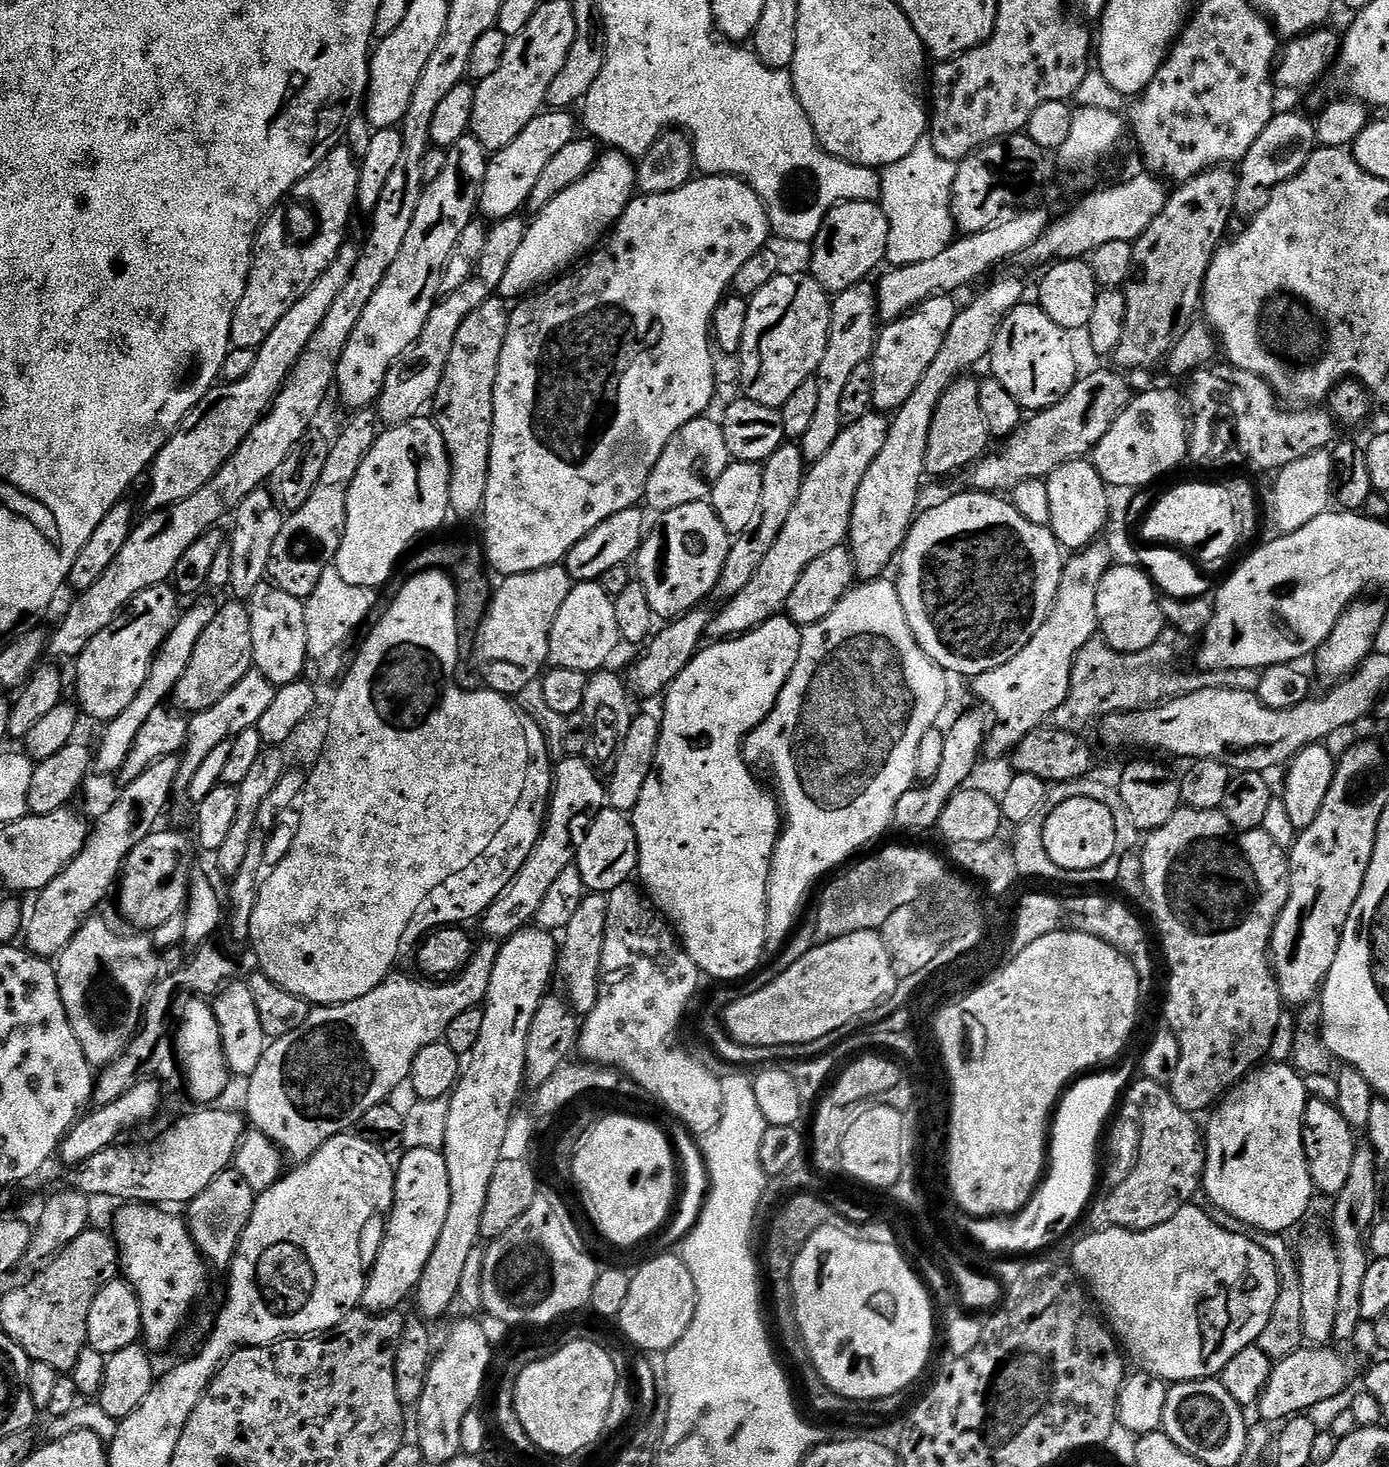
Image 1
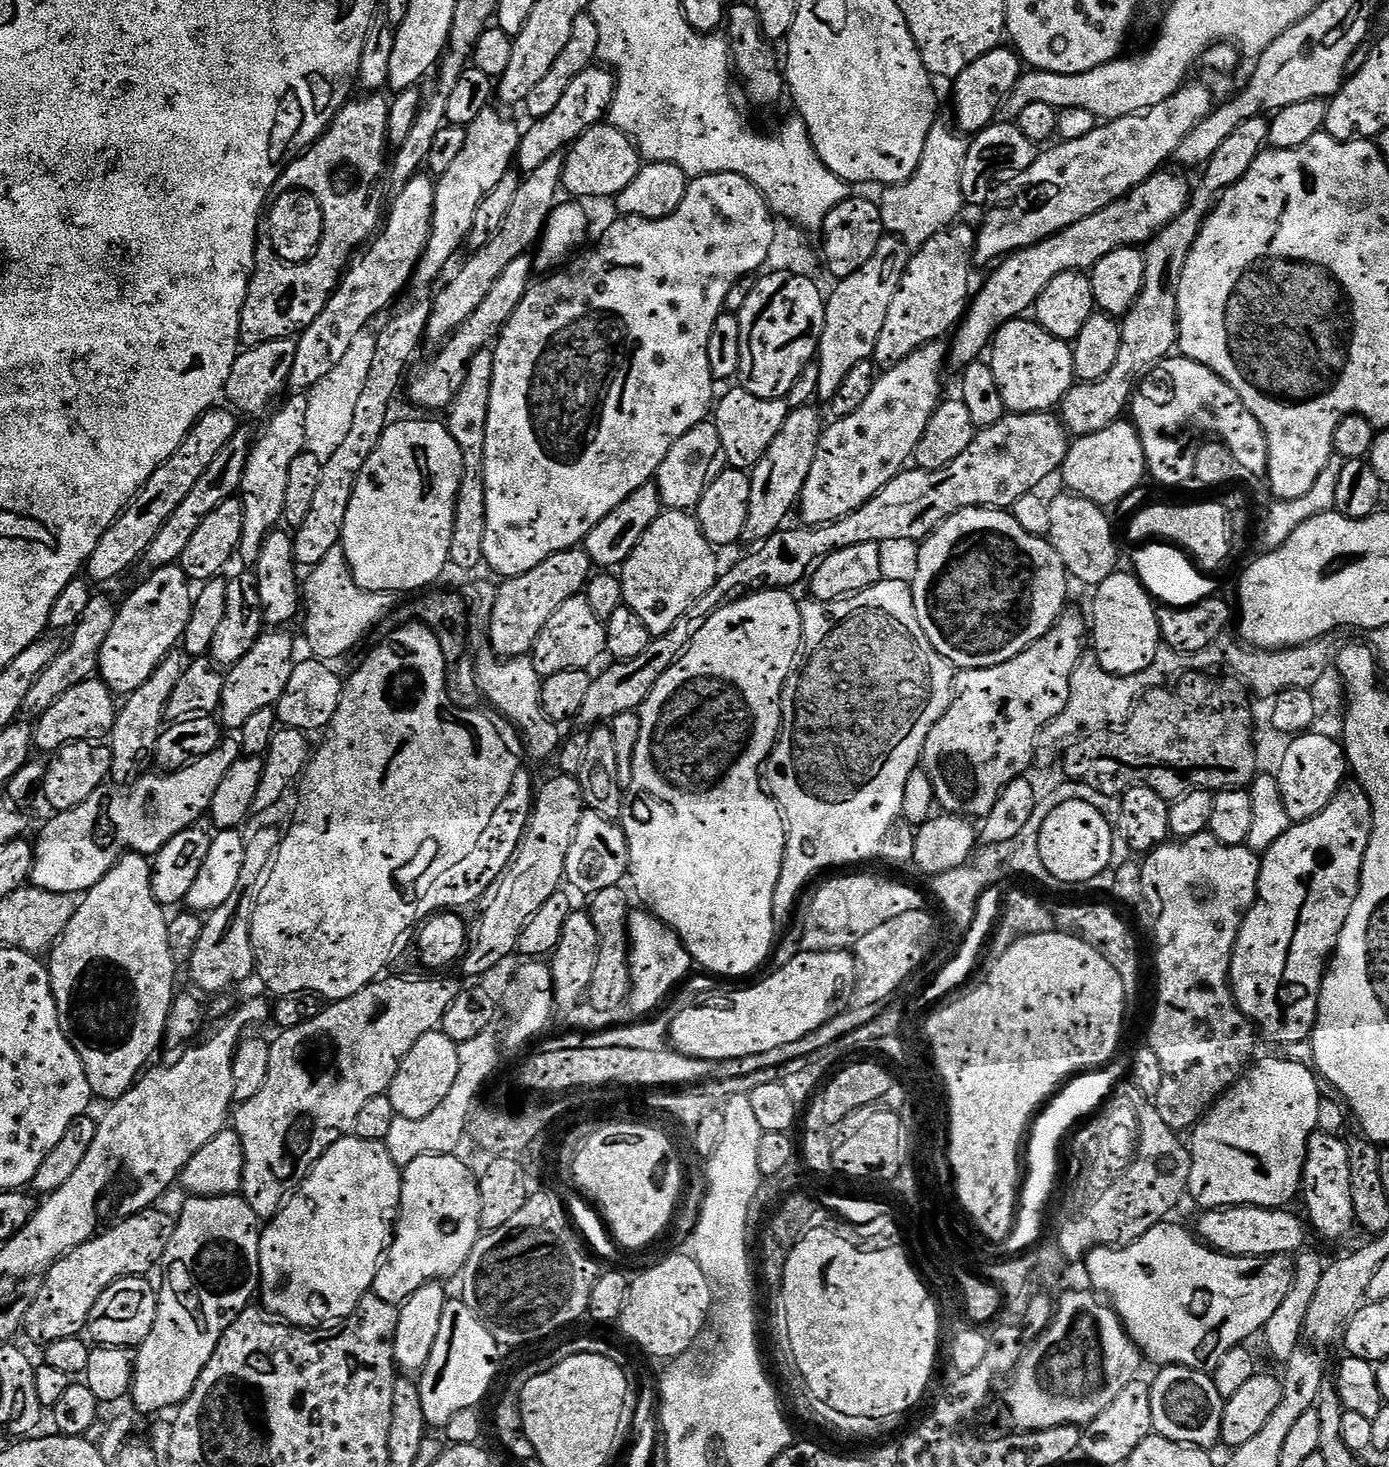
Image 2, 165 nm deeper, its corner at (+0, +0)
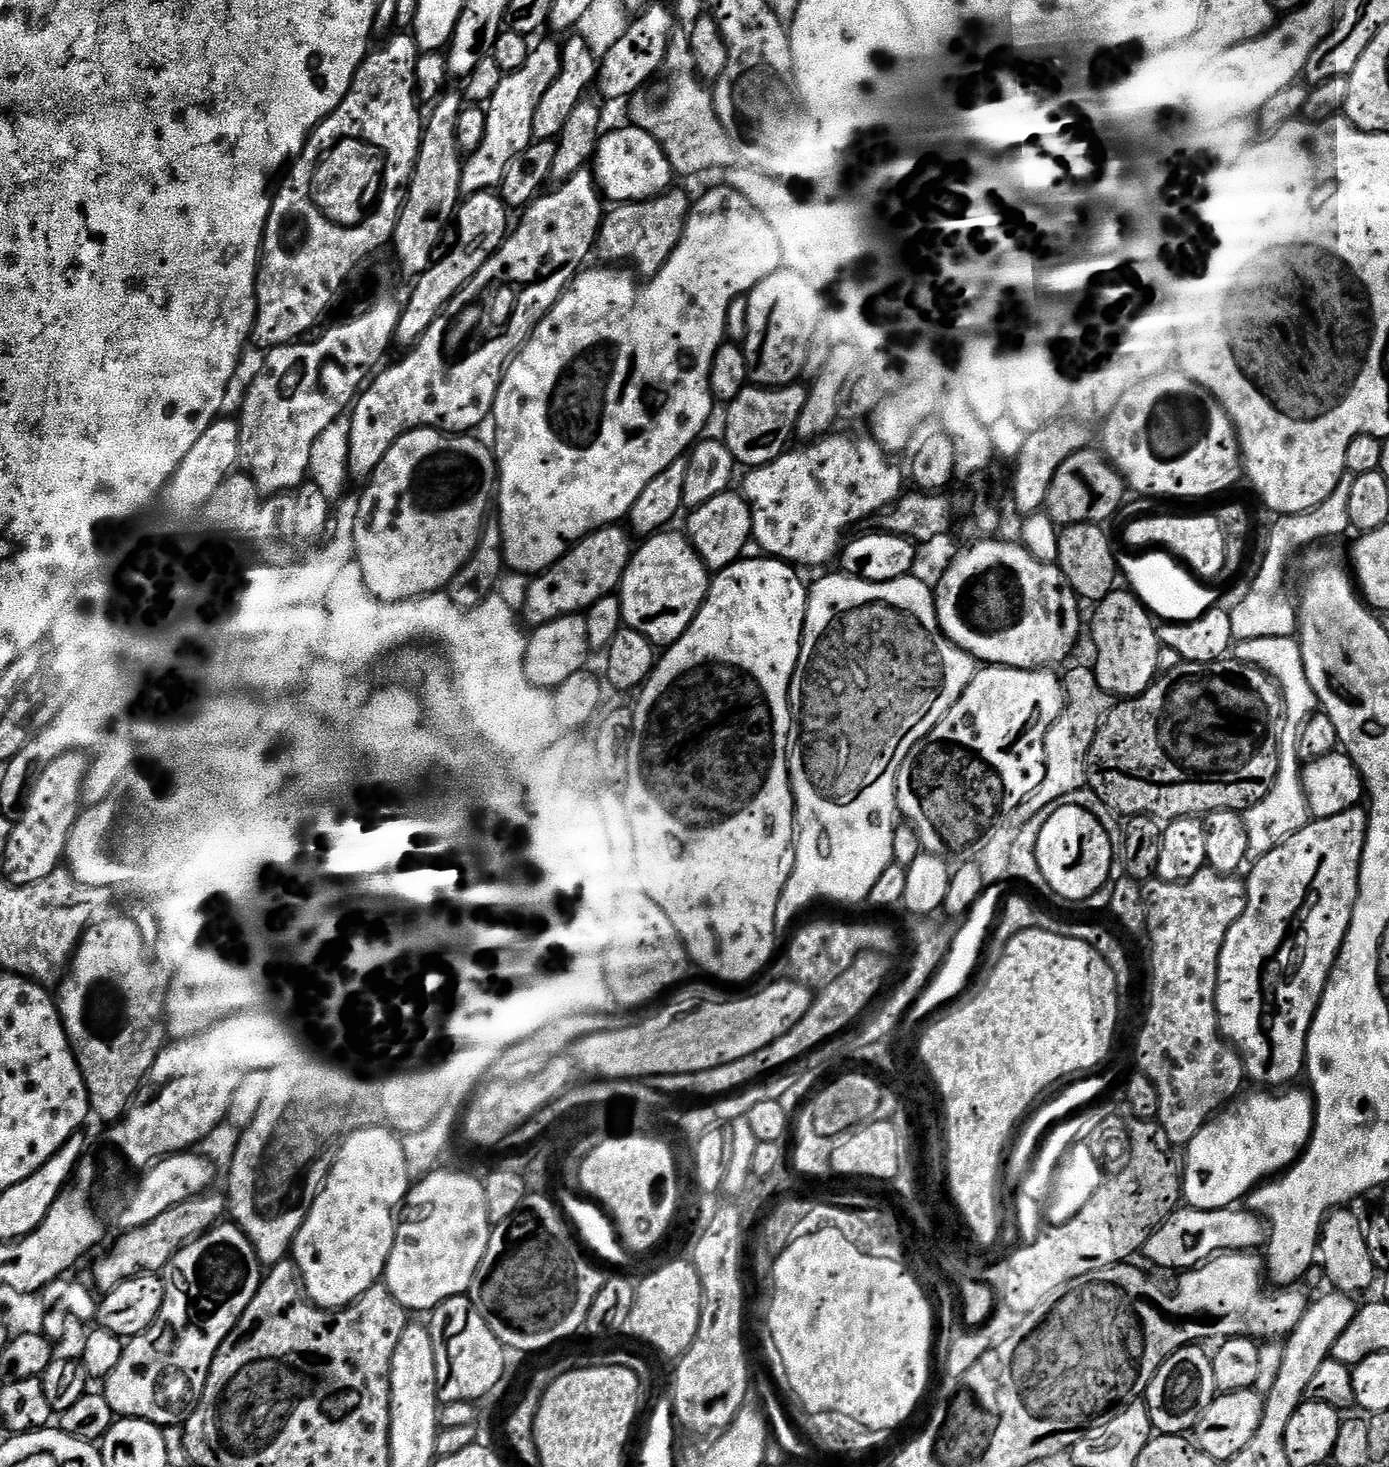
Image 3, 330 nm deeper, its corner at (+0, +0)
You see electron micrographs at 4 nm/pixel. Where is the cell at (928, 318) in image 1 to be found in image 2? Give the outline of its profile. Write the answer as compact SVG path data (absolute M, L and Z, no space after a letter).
M964 223L951 224L912 252L898 294L894 294L894 302L890 302L882 334L878 334L878 346L874 346L874 360L881 369L893 368L902 358L914 354L914 350L947 337L964 319L974 288L972 268L977 234L973 225L971 228Z

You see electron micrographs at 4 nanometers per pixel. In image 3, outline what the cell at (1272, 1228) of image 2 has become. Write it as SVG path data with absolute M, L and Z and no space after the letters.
M1180 1206L1150 1234L1150 1238L1144 1243L1142 1256L1160 1268L1187 1270L1200 1267L1204 1261L1211 1260L1221 1252L1251 1252L1263 1249L1269 1235L1263 1219L1240 1206L1212 1210Z

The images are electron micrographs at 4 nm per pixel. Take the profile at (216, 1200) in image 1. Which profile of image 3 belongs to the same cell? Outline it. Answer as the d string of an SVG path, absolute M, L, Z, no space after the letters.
M221 1222L197 1240L191 1240L170 1258L162 1273L164 1301L152 1327L131 1337L124 1345L122 1362L102 1384L102 1395L110 1402L110 1410L117 1417L145 1420L151 1424L183 1425L202 1398L210 1366L226 1338L238 1326L238 1318L246 1314L246 1306L254 1302L262 1279L262 1265L250 1238L234 1222Z

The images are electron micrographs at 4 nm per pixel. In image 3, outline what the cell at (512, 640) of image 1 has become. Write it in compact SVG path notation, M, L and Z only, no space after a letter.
M620 526L600 528L572 545L557 564L551 564L545 572L533 575L529 579L532 581L528 584L528 593L524 596L523 623L531 626L548 624L559 616L583 613L598 598L613 595L619 589L628 559L634 551L634 544L628 541L629 533L625 532Z

